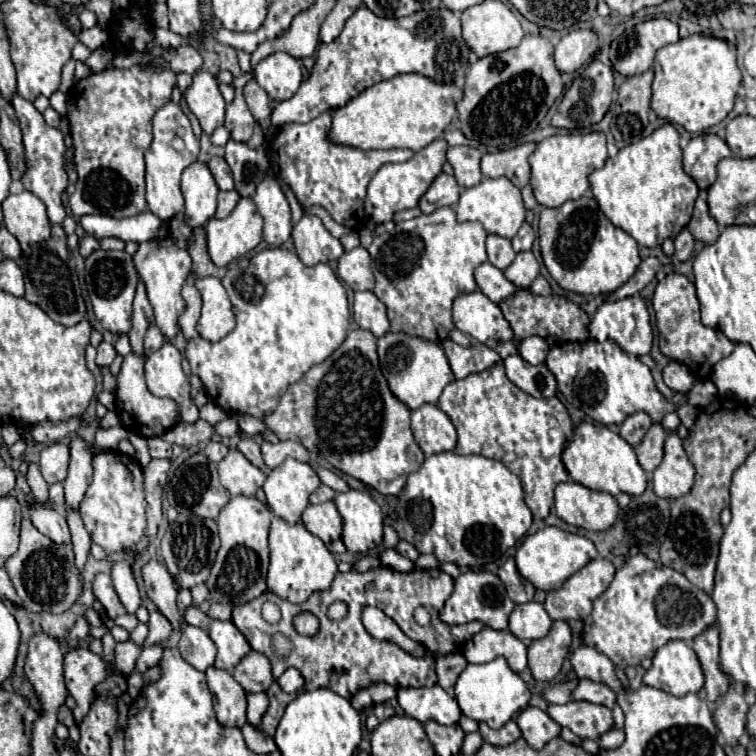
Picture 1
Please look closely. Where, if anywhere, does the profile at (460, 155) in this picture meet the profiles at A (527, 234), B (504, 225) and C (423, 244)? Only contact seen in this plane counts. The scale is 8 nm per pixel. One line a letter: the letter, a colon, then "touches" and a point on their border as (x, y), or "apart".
A: apart
B: touches (473, 185)
C: apart

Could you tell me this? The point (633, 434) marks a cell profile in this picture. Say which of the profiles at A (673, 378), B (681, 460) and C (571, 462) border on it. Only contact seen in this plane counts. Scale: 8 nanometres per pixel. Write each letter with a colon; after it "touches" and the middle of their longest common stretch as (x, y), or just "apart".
A: apart
B: apart
C: touches (625, 439)

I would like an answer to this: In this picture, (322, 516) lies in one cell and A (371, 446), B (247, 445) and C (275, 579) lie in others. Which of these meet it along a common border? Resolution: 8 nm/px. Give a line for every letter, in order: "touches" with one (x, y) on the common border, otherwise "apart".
A: apart
B: apart
C: touches (313, 534)

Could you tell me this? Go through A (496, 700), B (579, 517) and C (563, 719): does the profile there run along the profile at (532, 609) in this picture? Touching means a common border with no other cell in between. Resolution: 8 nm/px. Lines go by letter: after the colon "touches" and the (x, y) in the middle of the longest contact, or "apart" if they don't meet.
A: apart
B: apart
C: apart

